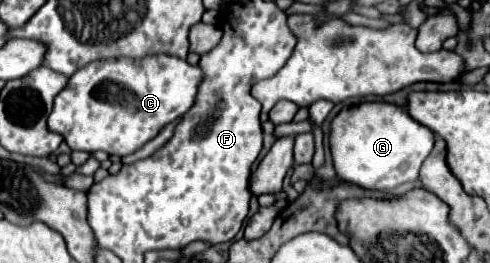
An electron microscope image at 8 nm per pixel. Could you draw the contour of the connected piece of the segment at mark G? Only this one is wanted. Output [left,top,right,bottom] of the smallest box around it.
[330,101,434,191]

